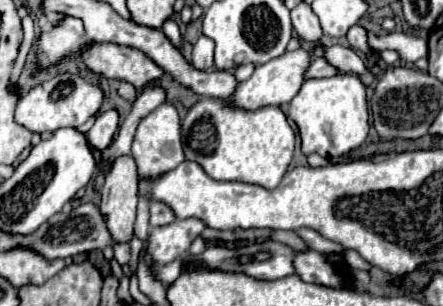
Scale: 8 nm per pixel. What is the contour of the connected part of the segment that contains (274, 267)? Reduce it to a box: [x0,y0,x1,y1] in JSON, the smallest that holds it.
[155,240,293,286]

